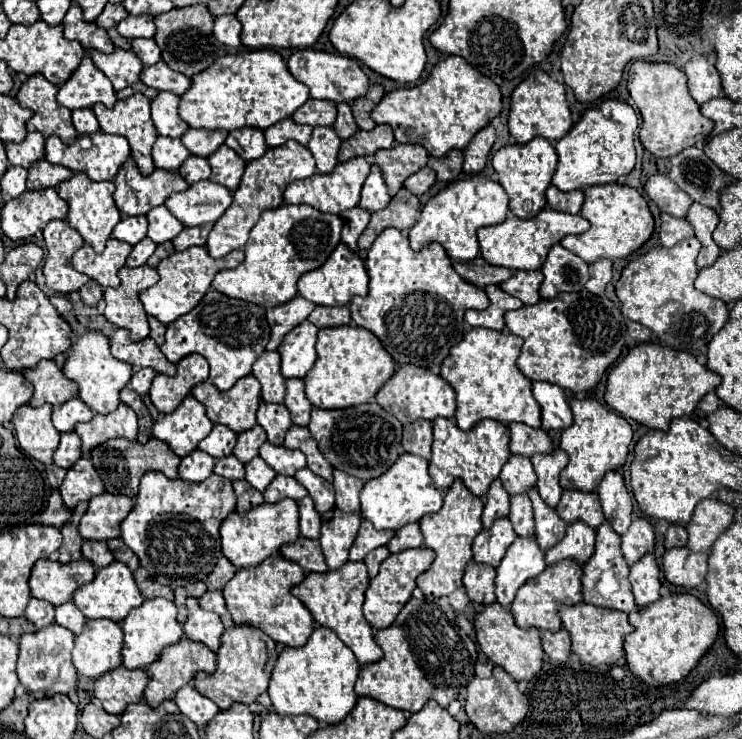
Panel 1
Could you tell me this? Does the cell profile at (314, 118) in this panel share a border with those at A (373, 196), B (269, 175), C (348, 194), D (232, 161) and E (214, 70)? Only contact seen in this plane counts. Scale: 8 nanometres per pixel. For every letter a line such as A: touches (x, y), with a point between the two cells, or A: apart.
A: apart
B: apart
C: apart
D: apart
E: touches (300, 106)

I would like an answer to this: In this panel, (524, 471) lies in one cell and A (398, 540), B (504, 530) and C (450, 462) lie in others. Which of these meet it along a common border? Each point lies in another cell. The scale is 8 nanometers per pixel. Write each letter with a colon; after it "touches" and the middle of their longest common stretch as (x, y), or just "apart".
A: apart
B: apart
C: touches (504, 464)

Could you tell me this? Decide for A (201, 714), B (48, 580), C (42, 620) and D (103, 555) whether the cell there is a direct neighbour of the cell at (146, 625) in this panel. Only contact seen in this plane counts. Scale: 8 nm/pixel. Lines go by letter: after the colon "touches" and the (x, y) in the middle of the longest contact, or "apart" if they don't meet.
A: apart
B: apart
C: apart
D: apart

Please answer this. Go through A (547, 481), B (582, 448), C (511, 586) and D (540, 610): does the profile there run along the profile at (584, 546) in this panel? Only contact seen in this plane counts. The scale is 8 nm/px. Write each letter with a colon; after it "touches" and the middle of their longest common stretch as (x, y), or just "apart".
A: apart
B: apart
C: touches (544, 558)
D: touches (567, 557)

